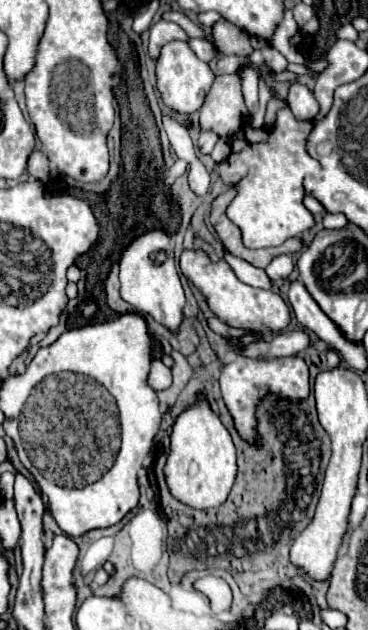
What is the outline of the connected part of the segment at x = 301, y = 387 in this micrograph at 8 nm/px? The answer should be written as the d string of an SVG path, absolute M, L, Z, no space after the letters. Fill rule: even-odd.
M240 357L228 365L224 365L222 373L220 373L220 389L222 389L222 397L226 401L228 411L234 417L236 429L238 433L246 439L246 441L254 441L256 431L256 417L254 417L254 409L256 403L268 393L268 391L276 391L280 393L284 399L304 399L310 393L310 383L308 383L308 367L300 357L280 357L280 359L248 359L248 357Z

